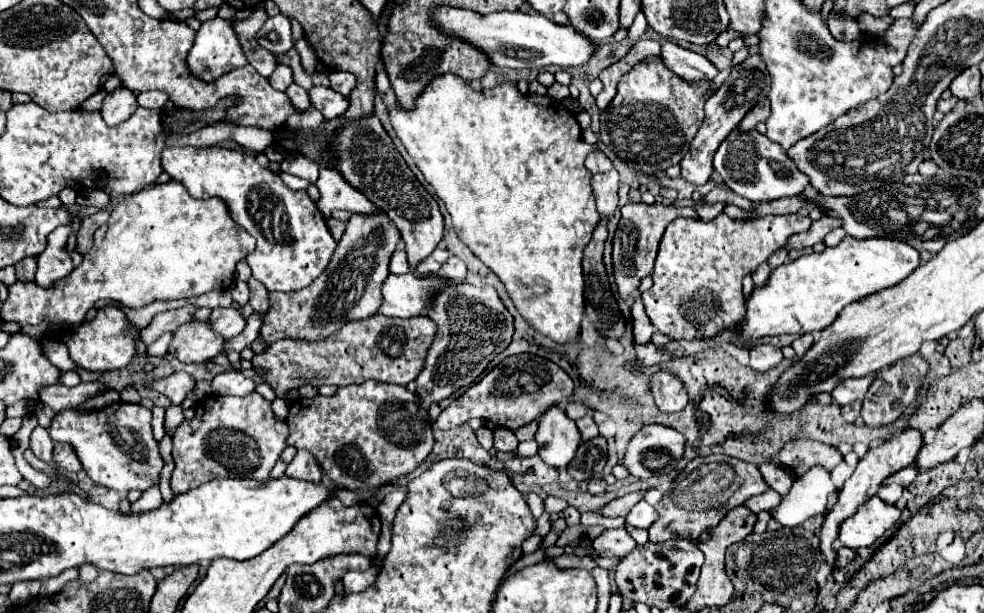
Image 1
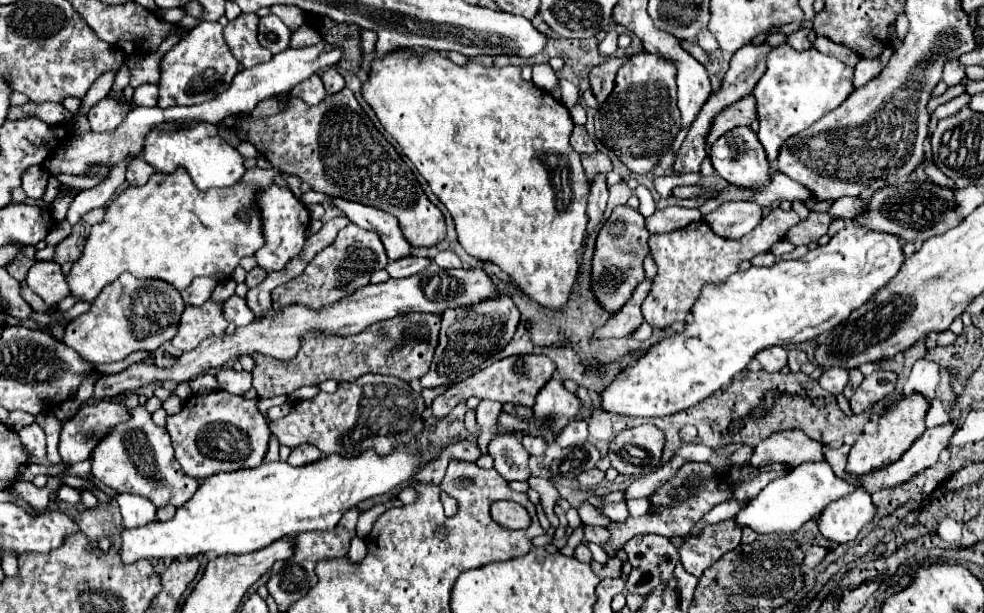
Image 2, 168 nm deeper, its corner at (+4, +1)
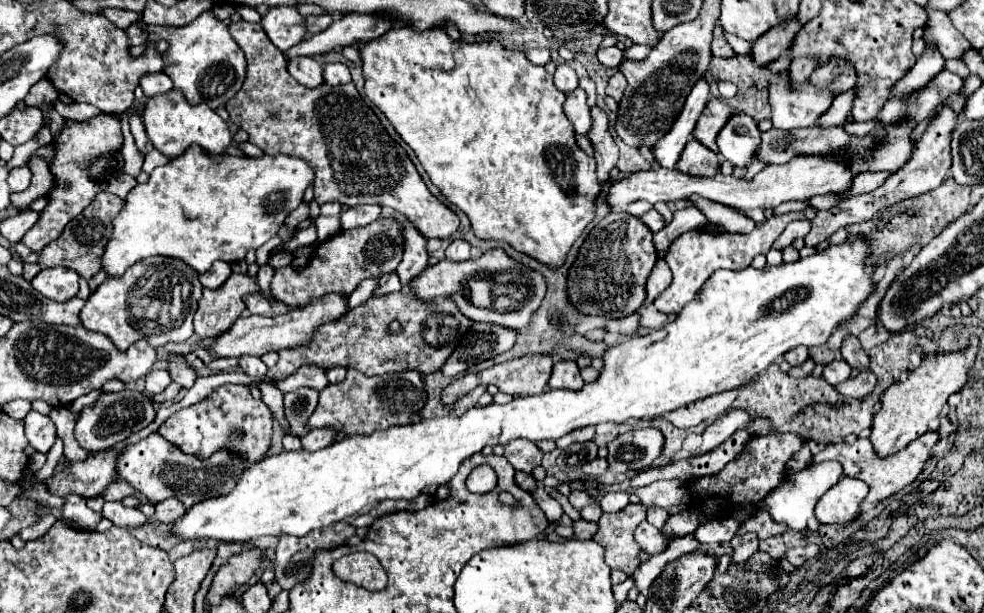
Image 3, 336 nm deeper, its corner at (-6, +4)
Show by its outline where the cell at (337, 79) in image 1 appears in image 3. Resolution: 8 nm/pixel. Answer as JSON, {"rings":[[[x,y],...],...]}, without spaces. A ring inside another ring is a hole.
{"rings":[[[330,63],[324,65],[324,81],[326,85],[346,85],[352,81],[352,77],[344,63]]]}

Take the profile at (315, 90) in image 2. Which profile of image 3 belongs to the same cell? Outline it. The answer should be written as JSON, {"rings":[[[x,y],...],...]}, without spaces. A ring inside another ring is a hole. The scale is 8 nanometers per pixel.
{"rings":[[[296,57],[288,63],[290,75],[304,87],[316,89],[318,85],[324,85],[322,81],[322,61],[312,57]]]}

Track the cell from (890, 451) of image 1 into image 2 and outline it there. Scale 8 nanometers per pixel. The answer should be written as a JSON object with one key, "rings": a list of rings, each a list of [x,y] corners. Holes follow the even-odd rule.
{"rings":[[[918,392],[910,394],[910,396],[902,396],[888,412],[880,414],[878,420],[878,430],[874,434],[862,434],[848,456],[848,472],[852,474],[868,474],[876,468],[884,468],[892,462],[896,462],[908,448],[912,442],[918,440],[918,436],[922,436],[922,432],[926,430],[924,426],[924,416],[930,408],[930,400]]]}

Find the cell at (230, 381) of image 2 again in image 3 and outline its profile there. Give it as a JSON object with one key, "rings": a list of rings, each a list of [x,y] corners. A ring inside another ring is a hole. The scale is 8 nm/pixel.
{"rings":[[[240,357],[240,369],[250,377],[264,377],[268,367],[262,363],[260,357]]]}

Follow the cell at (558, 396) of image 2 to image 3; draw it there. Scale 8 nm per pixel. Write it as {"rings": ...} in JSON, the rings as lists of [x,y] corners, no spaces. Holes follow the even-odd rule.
{"rings":[[[560,361],[554,365],[554,371],[550,375],[548,387],[550,389],[582,389],[584,381],[580,377],[580,371],[574,361]]]}

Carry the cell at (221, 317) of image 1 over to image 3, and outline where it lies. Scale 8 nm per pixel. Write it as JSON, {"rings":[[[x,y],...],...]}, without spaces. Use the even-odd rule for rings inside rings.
{"rings":[[[260,293],[246,295],[246,309],[252,315],[262,315],[262,317],[272,317],[278,313],[286,313],[286,305],[272,305],[268,299],[264,299]]]}

